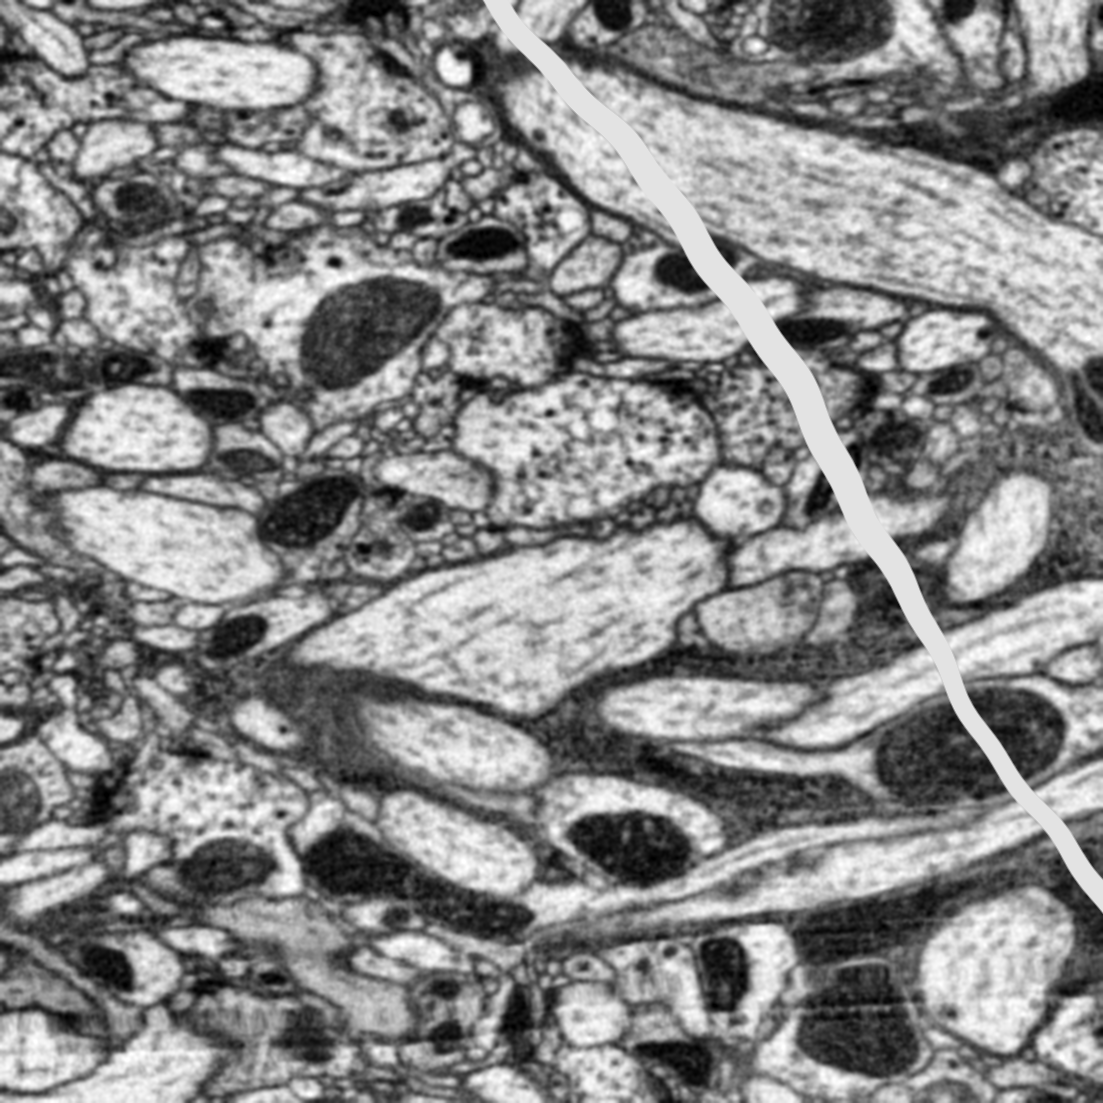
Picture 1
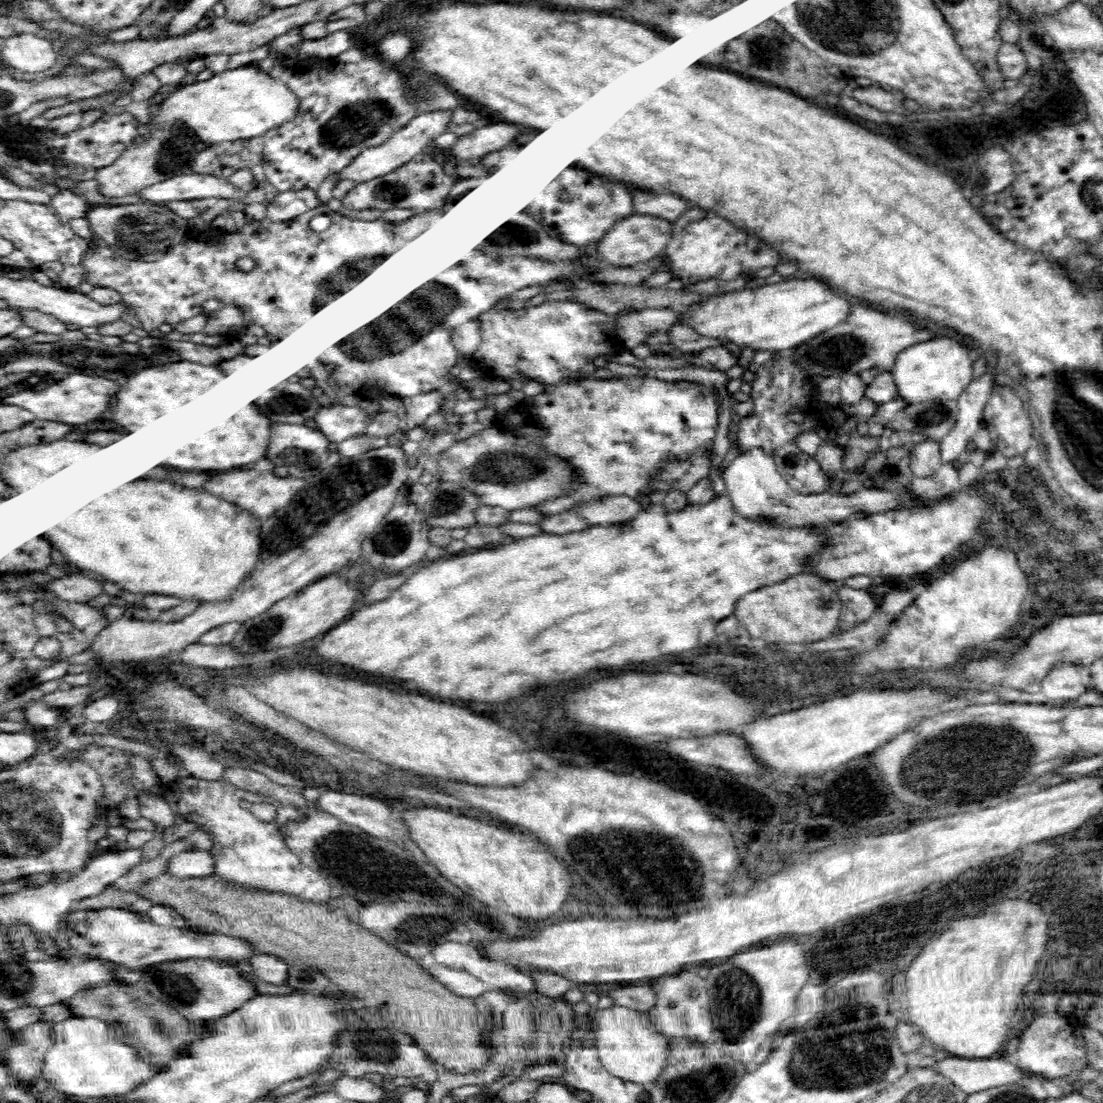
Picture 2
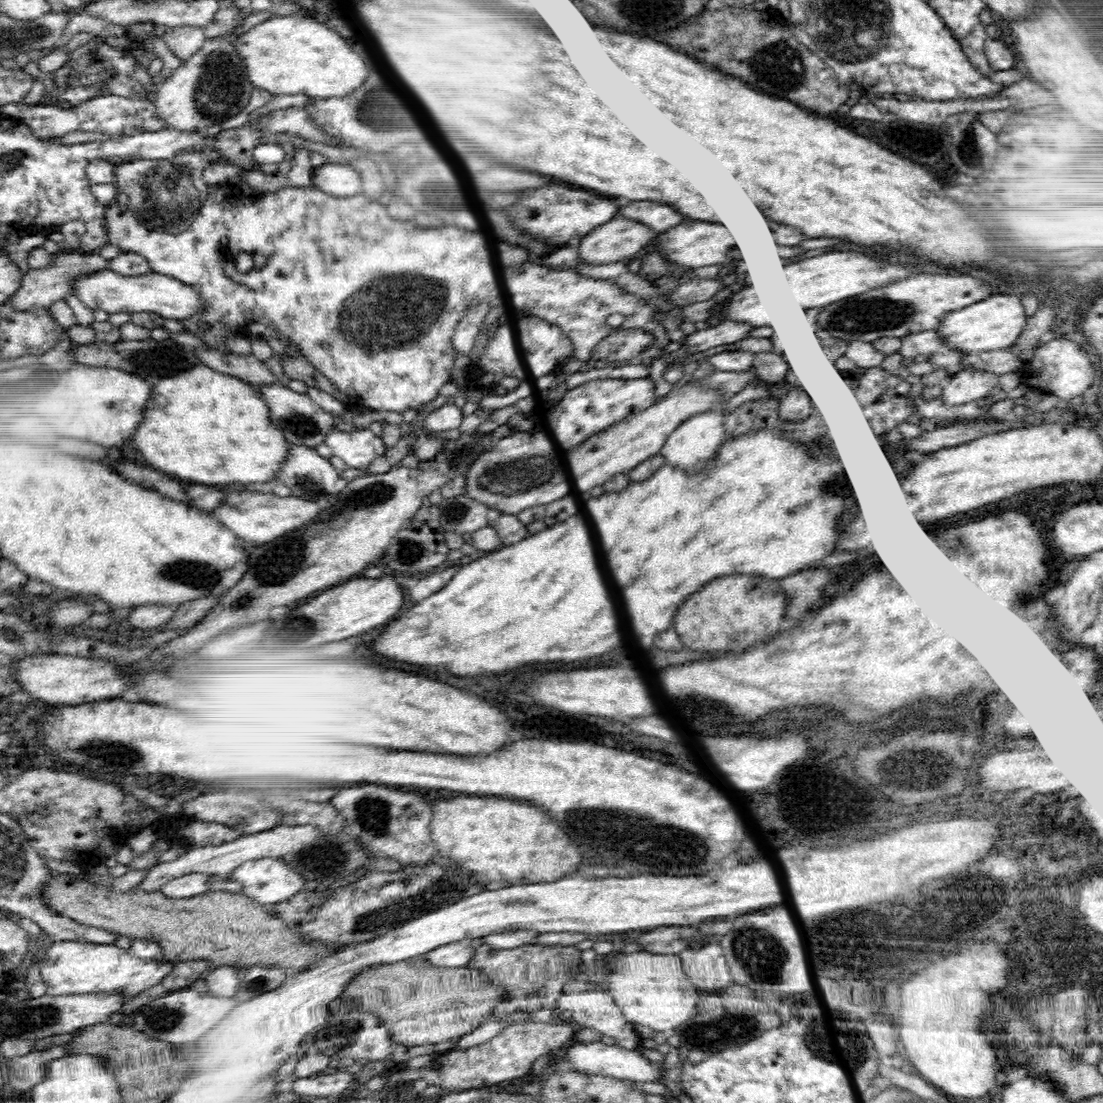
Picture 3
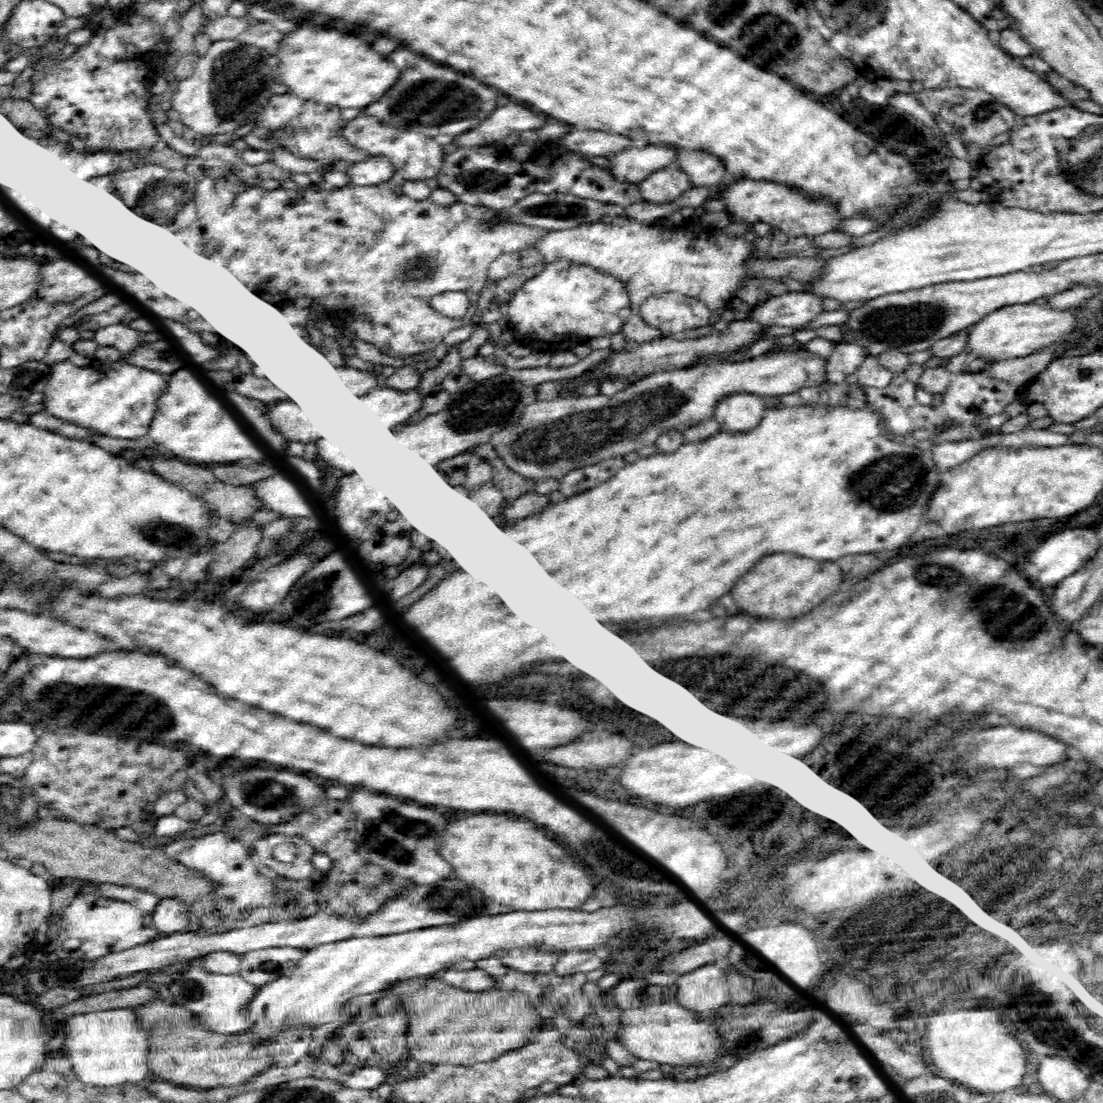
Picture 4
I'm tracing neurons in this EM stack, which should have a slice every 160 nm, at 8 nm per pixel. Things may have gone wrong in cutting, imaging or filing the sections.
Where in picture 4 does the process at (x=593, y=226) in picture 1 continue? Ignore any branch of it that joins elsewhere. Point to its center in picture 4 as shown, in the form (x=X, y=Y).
(x=703, y=171)

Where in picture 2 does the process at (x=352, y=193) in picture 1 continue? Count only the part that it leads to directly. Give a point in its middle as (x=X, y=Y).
(x=404, y=146)

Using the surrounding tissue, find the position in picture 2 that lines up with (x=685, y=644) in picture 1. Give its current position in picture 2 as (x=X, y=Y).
(x=715, y=644)

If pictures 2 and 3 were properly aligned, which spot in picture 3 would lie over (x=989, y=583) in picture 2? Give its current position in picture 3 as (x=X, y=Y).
(x=1005, y=530)

